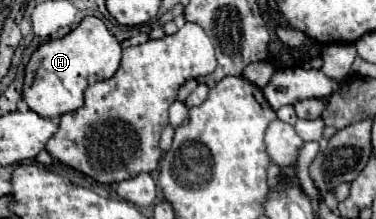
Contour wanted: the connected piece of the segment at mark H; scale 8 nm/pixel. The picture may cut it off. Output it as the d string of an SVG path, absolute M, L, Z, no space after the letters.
M84 17L82 23L62 39L42 43L26 65L24 101L42 117L62 117L84 105L84 91L96 83L110 79L120 67L122 47L108 31L102 19Z

